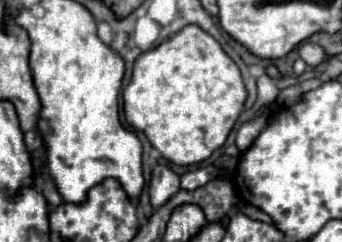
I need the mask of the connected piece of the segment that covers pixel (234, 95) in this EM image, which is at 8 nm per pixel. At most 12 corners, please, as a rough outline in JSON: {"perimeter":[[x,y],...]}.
{"perimeter":[[189,24],[135,60],[127,122],[191,166],[225,144],[247,90]]}

